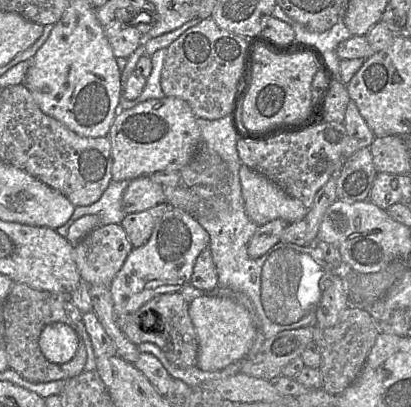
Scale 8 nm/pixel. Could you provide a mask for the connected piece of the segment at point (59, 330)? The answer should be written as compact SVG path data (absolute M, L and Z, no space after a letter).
M52 323L43 329L39 345L47 360L63 364L74 357L80 340L80 336L70 326L63 323Z

